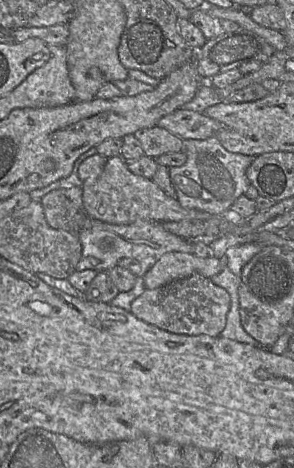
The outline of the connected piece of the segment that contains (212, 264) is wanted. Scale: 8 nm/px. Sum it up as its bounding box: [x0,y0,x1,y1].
[144,252,225,289]

